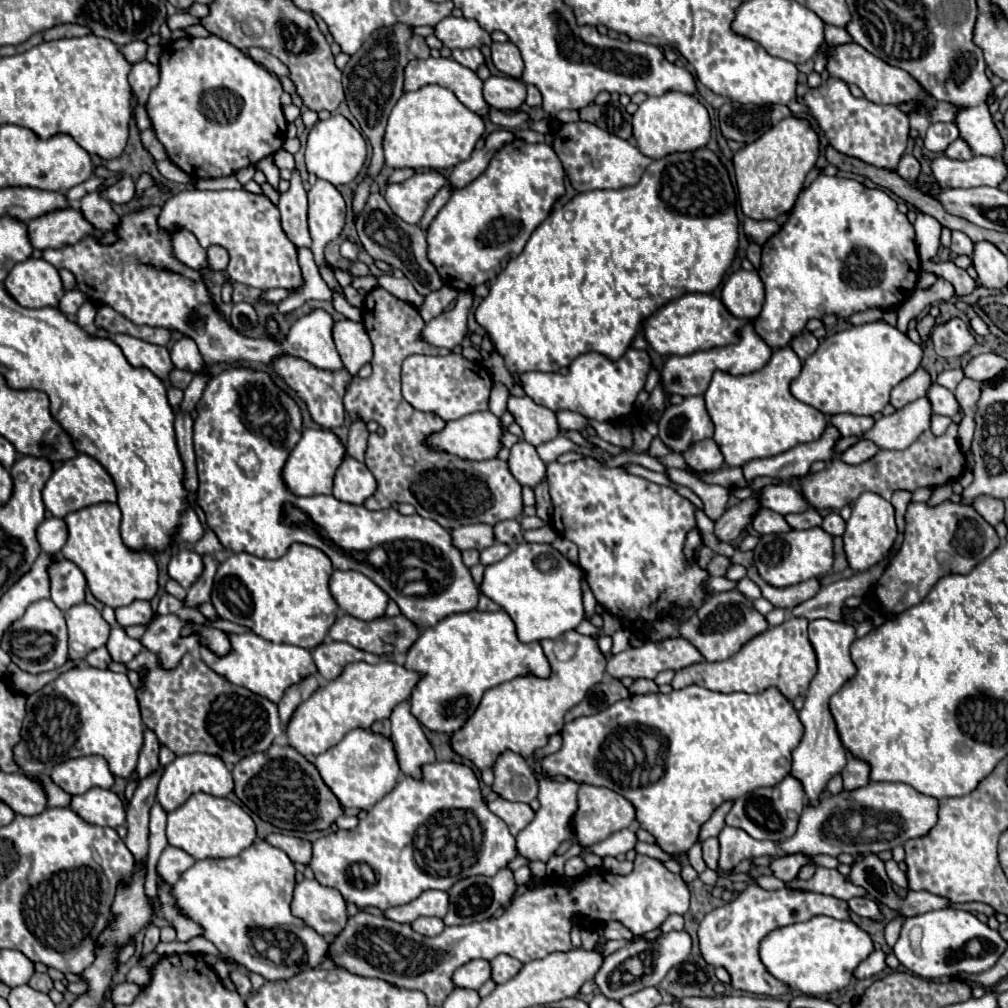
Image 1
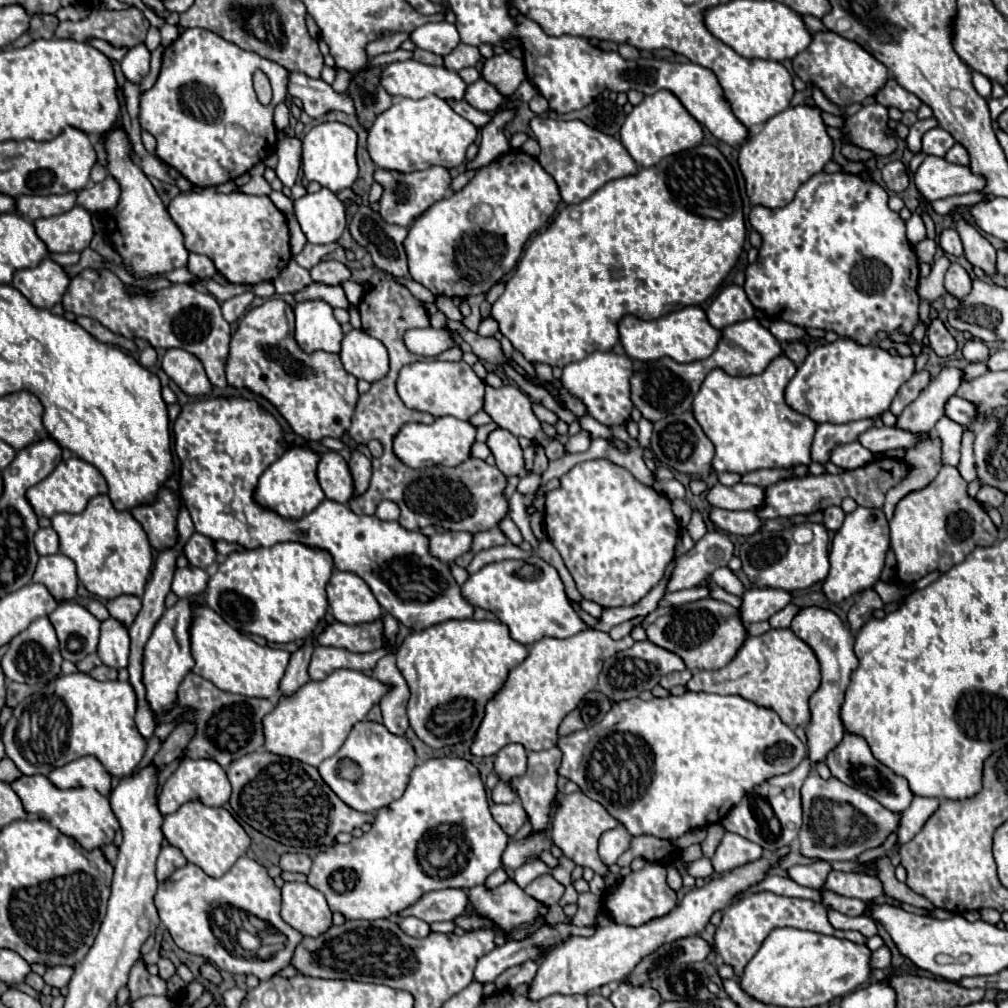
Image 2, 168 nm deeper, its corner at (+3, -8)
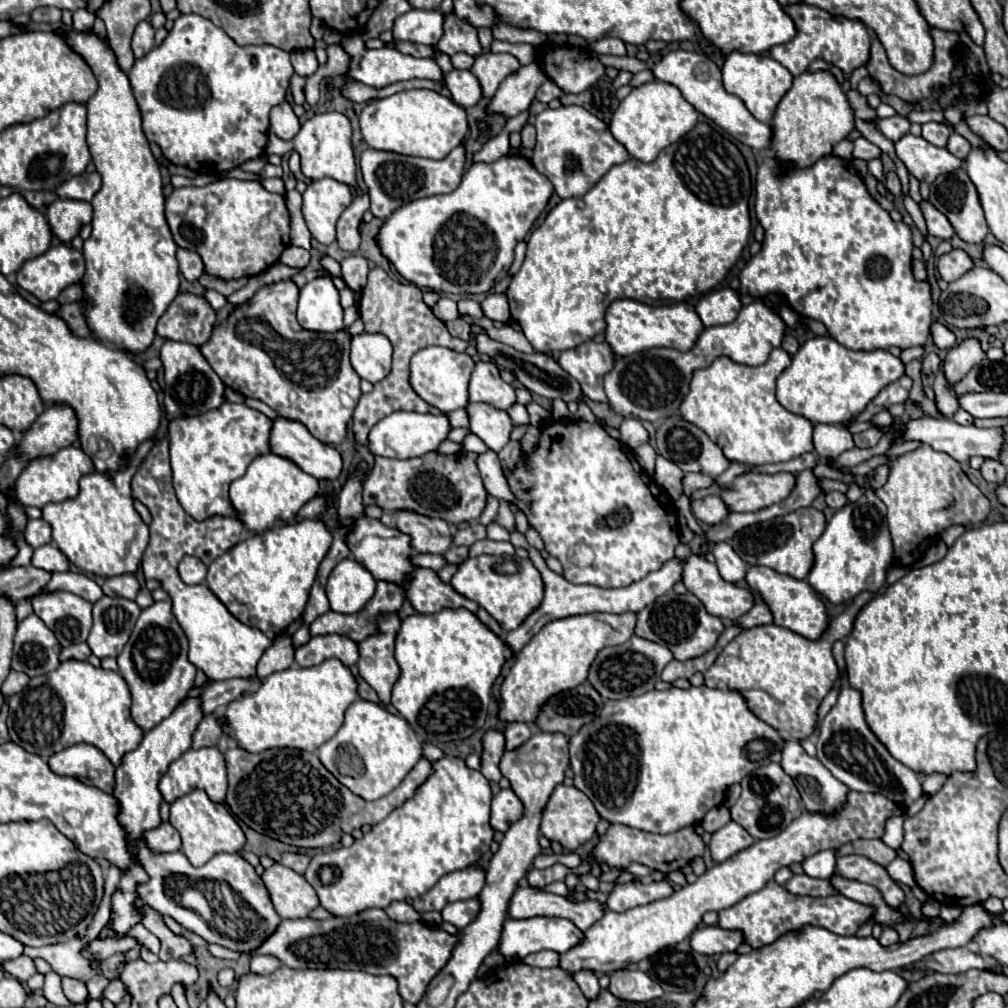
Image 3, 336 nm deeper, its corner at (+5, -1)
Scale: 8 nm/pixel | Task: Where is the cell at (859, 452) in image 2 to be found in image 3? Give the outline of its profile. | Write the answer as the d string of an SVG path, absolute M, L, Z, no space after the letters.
M815 425L815 451L819 457L839 457L841 453L849 451L855 447L853 443L853 433L849 429L837 427L837 425Z

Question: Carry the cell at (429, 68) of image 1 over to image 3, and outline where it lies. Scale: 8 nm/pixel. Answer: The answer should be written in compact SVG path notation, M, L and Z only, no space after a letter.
M359 33L343 35L341 45L351 55L351 67L349 67L349 73L345 77L349 77L353 81L359 81L359 83L365 83L371 87L387 87L391 83L399 83L399 81L407 81L407 79L443 81L443 71L439 69L439 65L433 59L417 59L417 57L403 55L403 53L399 53L395 49L387 49L387 47L367 51Z

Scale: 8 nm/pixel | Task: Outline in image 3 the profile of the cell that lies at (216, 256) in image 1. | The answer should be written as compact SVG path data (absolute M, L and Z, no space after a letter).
M179 249L177 259L179 259L179 271L183 273L183 277L187 281L197 281L203 275L203 271L205 271L203 261L199 259L199 255L195 251Z

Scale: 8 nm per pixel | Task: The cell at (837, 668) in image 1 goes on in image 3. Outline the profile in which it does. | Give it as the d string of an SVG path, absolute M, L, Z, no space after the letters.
M751 567L747 571L747 583L751 587L751 591L761 593L763 601L771 607L773 611L773 623L779 627L787 627L807 639L821 639L823 633L829 627L829 615L825 609L825 603L821 601L821 597L813 591L813 587L807 581L799 581L793 579L789 575L781 575L775 573L773 569L767 567Z

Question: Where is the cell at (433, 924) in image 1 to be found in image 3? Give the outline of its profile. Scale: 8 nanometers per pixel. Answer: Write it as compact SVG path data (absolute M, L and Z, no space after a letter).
M397 901L397 903L391 903L385 913L393 919L393 921L399 921L399 923L413 923L413 921L419 921L421 915L405 901Z

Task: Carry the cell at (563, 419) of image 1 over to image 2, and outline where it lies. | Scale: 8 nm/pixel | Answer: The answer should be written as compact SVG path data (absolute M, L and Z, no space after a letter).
M533 402L533 414L535 414L541 422L549 422L549 424L555 424L555 422L557 422L557 416L555 416L551 410L547 410L545 406L541 406L539 402Z

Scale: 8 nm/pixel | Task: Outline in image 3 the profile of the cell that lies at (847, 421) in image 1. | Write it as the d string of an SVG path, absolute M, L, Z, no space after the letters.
M921 417L921 419L911 419L907 423L893 423L889 427L881 427L883 435L893 437L895 443L905 443L905 441L919 441L935 451L943 451L951 455L959 463L967 463L973 455L981 455L985 459L997 459L1003 443L1003 431L1001 429L979 429L975 425L963 427L955 423L953 419L933 419L933 417Z

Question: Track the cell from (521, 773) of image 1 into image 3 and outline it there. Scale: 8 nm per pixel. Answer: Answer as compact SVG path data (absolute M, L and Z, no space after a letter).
M509 723L505 729L505 749L513 751L515 747L523 745L531 737L533 729L527 723Z

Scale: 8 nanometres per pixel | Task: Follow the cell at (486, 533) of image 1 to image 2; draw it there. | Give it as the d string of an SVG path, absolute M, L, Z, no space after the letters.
M469 532L435 534L429 538L429 552L441 562L453 562L457 556L465 554L471 548L471 540L473 536Z

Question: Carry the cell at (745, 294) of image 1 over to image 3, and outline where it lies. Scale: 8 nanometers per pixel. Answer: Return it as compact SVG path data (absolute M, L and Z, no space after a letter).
M715 289L699 299L695 311L705 327L713 327L713 325L735 321L741 307L743 305L739 301L739 295L733 289L719 289L719 291Z

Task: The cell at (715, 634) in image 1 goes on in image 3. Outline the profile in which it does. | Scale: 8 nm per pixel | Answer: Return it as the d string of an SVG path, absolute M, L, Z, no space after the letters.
M669 591L667 595L659 597L655 603L651 603L643 611L639 611L637 627L635 627L635 633L639 637L669 647L673 651L675 659L679 659L679 661L687 661L687 659L705 655L707 651L715 649L717 639L721 637L723 631L725 631L723 619L711 615L703 607L703 603L699 603L699 599L695 599L695 595L691 595L691 593L679 595L675 591Z

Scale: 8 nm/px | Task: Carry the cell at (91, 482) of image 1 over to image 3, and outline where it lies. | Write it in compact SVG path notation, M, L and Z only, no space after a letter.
M65 447L65 449L57 451L53 457L41 457L41 459L31 461L15 483L15 497L23 505L33 505L39 509L53 501L73 499L79 493L79 479L93 471L95 471L95 467L93 467L93 461L89 455L85 455L77 447Z

